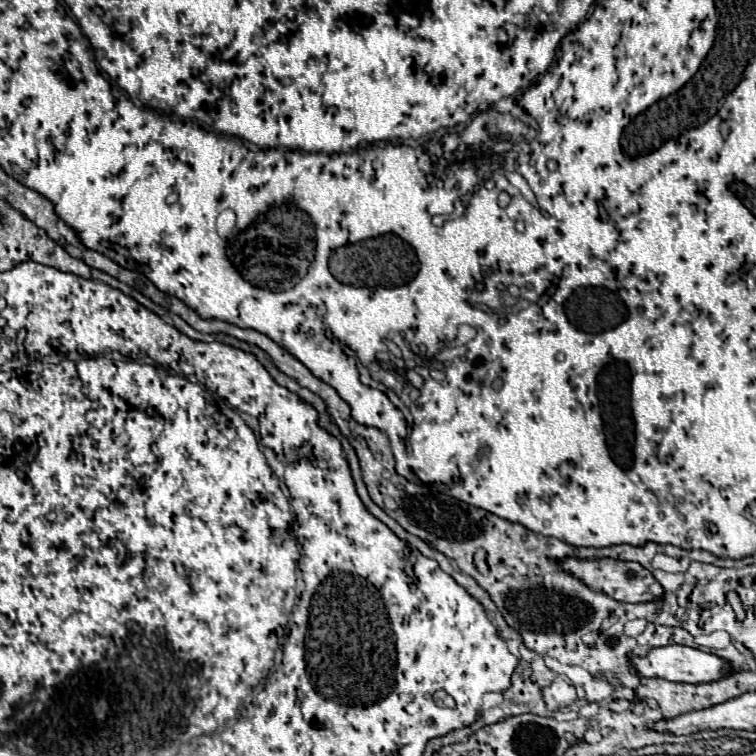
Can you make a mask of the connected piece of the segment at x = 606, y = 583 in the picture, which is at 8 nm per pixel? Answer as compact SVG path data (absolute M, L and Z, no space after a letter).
M567 556L567 558L559 560L559 566L565 572L569 572L571 576L579 578L583 584L587 584L591 590L599 590L619 602L649 602L649 600L659 600L663 594L663 588L653 578L653 574L637 562L625 562L625 560L613 560L613 558L579 560L579 558Z

